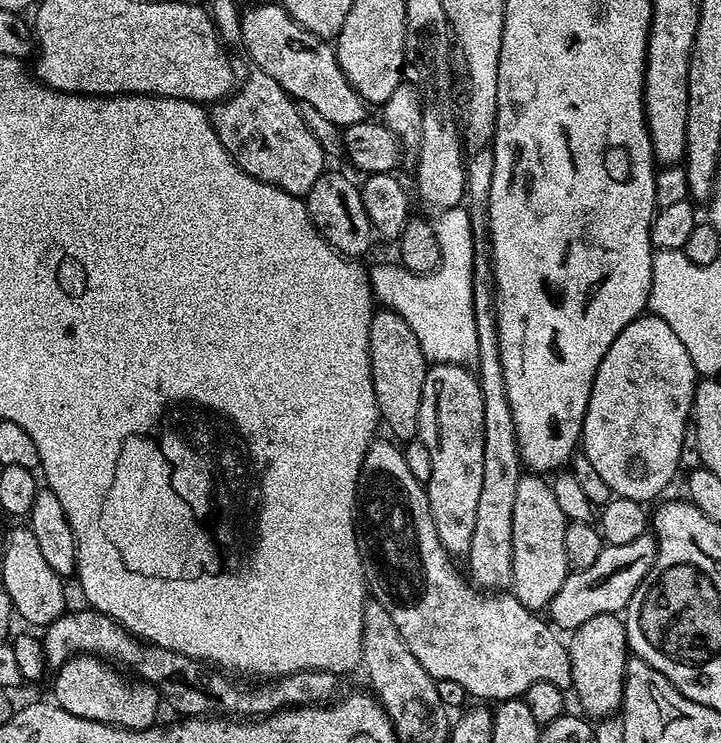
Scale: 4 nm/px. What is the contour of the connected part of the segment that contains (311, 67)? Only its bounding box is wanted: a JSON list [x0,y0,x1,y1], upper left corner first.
[241,2,370,130]

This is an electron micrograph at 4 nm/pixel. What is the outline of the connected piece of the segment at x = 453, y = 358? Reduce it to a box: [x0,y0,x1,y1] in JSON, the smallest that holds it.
[370,207,478,369]

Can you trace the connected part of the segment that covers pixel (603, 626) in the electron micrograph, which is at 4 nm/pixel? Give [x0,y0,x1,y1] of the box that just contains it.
[567,614,630,717]

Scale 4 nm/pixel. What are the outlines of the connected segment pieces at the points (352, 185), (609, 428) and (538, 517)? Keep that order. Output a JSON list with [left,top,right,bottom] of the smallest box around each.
[[306,170,374,258],[582,316,698,502],[510,474,570,613]]

